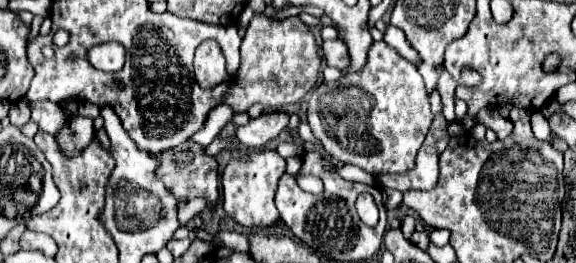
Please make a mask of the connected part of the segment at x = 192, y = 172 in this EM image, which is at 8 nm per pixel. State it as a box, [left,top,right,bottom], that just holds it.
[154,140,218,208]

